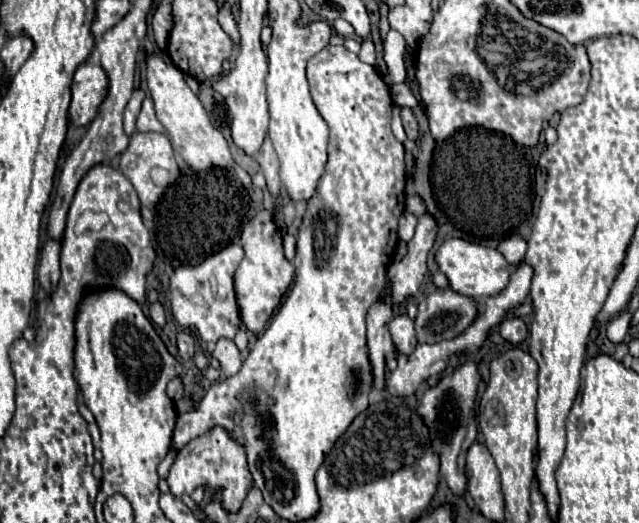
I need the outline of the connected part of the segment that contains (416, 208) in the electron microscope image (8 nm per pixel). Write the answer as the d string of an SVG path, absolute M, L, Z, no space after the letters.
M418 194L408 196L408 198L406 198L406 210L412 212L414 216L420 216L420 214L426 212L426 202L424 202Z

